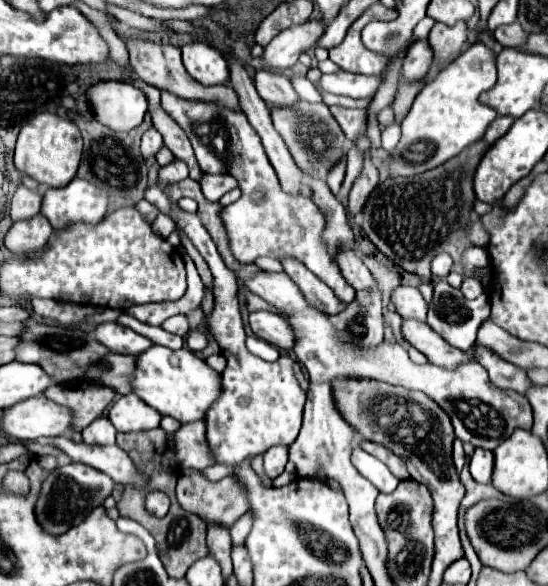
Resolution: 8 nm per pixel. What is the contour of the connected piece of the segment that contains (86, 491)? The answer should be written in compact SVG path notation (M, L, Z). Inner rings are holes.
M72 462L68 466L60 466L48 472L48 478L42 484L42 492L36 502L36 518L46 532L64 534L68 528L80 524L96 506L102 506L102 502L112 494L112 490L114 480L104 472L90 468L88 464Z

